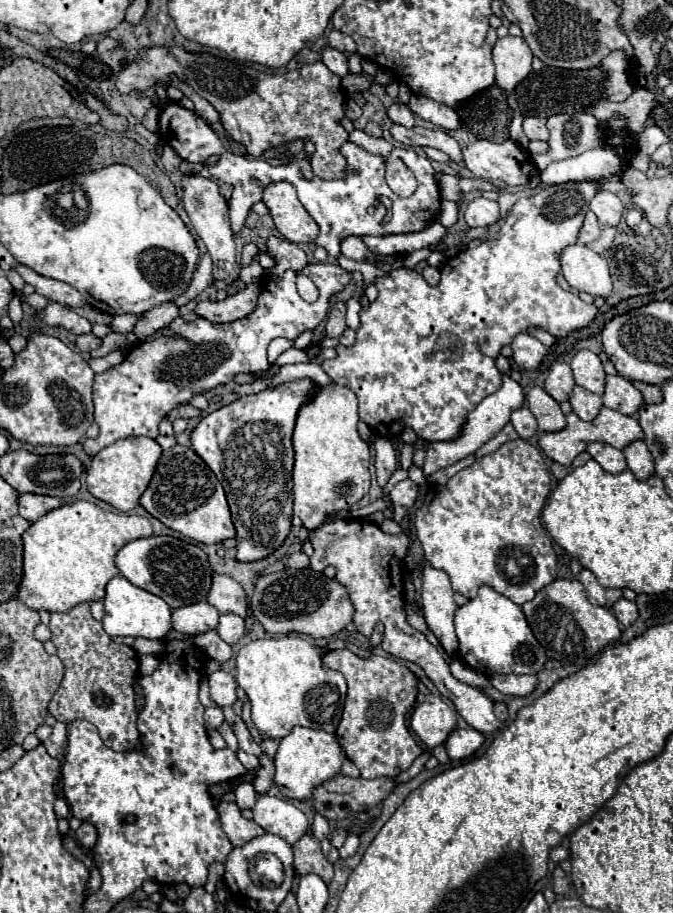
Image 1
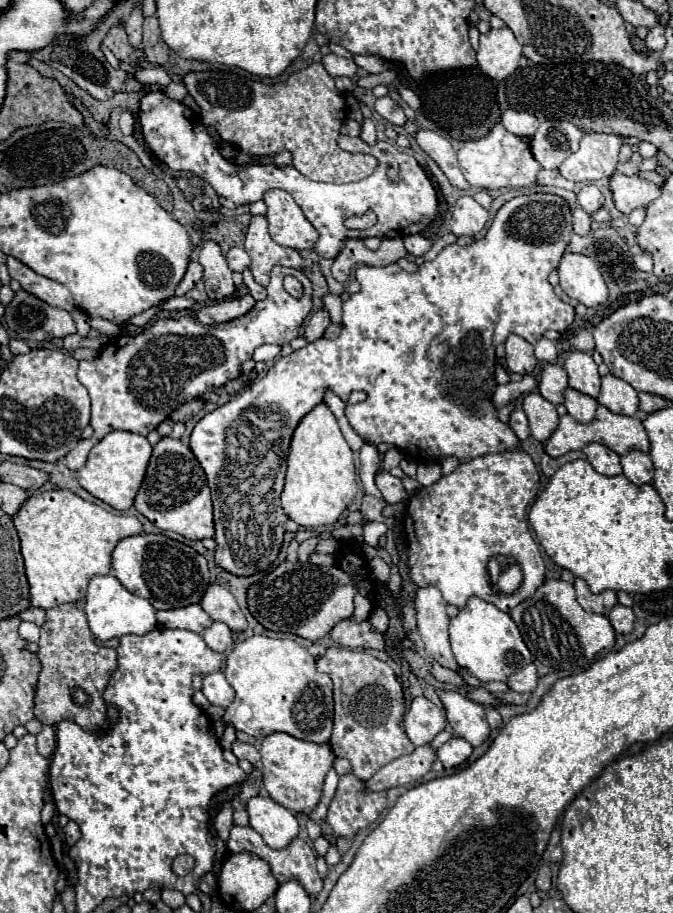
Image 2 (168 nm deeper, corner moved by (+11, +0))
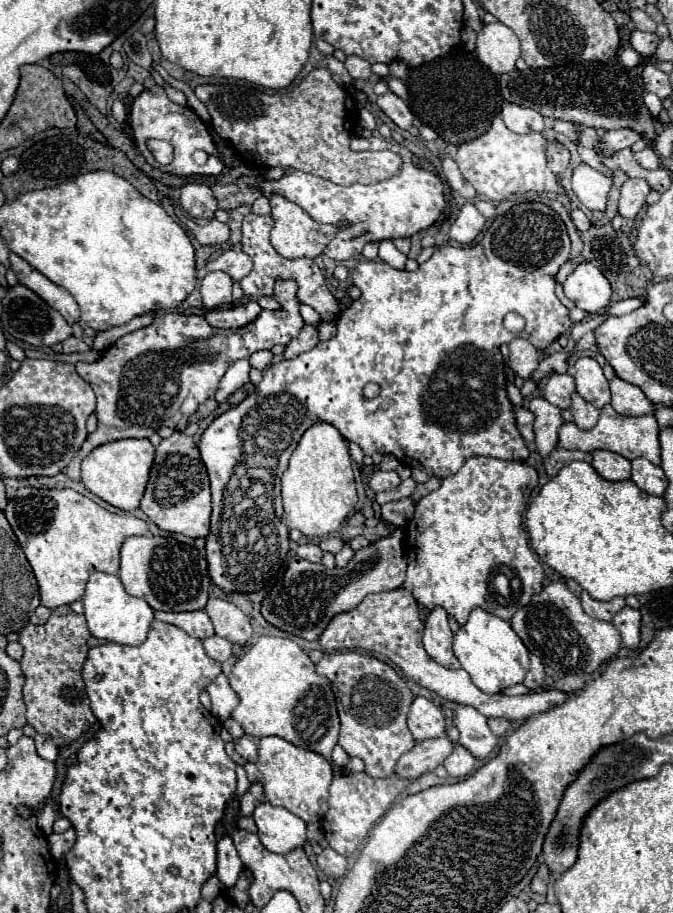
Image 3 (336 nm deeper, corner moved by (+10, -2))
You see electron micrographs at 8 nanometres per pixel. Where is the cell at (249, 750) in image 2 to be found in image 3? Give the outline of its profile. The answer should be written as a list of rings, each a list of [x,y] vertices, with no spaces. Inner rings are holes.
[[[241,737],[235,741],[235,751],[245,759],[245,761],[257,761],[257,745],[249,737]]]

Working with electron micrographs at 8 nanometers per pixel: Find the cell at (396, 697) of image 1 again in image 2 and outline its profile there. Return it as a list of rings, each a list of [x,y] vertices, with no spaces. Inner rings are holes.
[[[328,647],[328,651],[316,661],[318,671],[328,673],[333,681],[334,700],[334,731],[330,739],[330,747],[336,753],[336,757],[346,757],[352,763],[354,775],[368,781],[380,767],[390,763],[392,759],[398,759],[400,755],[412,753],[414,745],[408,739],[404,731],[404,713],[406,713],[406,703],[404,703],[404,693],[400,683],[396,681],[394,669],[376,659],[374,655],[366,651],[354,651],[346,647]]]

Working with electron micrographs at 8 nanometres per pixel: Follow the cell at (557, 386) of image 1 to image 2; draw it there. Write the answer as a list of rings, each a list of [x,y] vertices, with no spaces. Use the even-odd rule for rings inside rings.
[[[546,365],[540,379],[540,395],[554,405],[564,403],[564,391],[568,387],[568,375],[560,365]]]

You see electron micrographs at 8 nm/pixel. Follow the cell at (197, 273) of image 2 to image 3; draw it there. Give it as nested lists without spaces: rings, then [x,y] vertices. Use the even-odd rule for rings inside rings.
[[[225,251],[217,259],[205,265],[207,271],[225,271],[233,281],[241,281],[243,277],[247,277],[251,267],[253,267],[253,261],[243,251]]]

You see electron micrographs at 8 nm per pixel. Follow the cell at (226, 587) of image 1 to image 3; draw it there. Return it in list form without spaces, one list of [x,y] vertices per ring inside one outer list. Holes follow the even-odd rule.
[[[209,599],[205,605],[205,613],[211,617],[215,633],[229,639],[231,643],[245,645],[253,635],[249,617],[237,605],[225,599]]]

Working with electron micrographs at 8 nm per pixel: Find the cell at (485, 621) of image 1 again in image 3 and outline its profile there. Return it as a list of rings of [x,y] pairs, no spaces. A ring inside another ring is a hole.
[[[473,609],[467,623],[453,637],[453,651],[461,667],[469,673],[471,681],[485,693],[499,693],[505,687],[523,683],[529,671],[529,651],[517,633],[511,629],[509,621],[491,615],[483,609]]]

